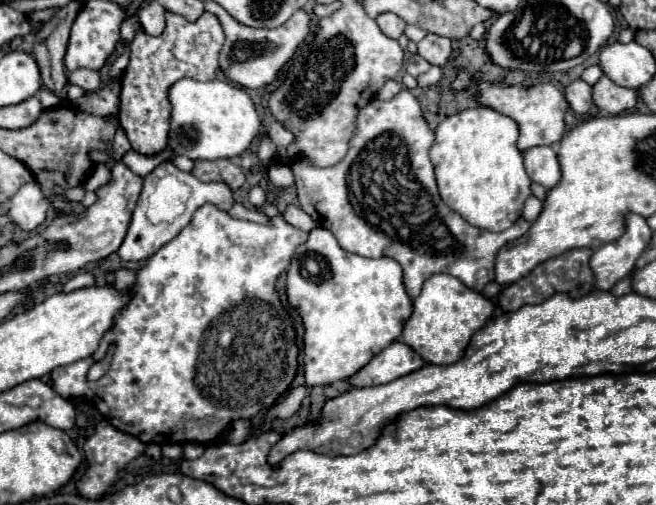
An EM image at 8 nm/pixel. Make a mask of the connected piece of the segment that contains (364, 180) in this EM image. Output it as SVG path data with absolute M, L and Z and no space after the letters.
M403 88L393 100L383 102L375 98L359 112L357 132L349 144L349 152L337 166L313 168L313 164L307 160L297 160L291 166L297 180L301 208L319 226L331 230L343 250L367 258L391 256L397 260L403 268L403 284L411 298L417 298L423 282L439 272L459 278L473 292L481 292L485 284L495 280L493 264L499 248L511 240L521 238L531 226L531 222L519 216L511 228L503 232L489 232L469 224L461 214L453 212L437 192L433 164L429 160L429 148L433 146L433 140L435 132L425 122L417 98L407 88Z

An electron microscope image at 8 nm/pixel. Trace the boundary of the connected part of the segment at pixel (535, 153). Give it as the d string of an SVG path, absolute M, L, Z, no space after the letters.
M537 146L523 150L523 162L527 176L545 188L553 188L553 184L561 180L561 166L551 146Z

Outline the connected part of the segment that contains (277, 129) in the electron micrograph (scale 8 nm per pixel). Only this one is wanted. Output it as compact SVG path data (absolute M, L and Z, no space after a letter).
M273 122L269 128L267 128L267 136L273 140L273 144L277 146L277 154L279 156L285 156L285 148L289 146L289 142L293 140L293 134L291 132L285 132L281 128L281 124Z

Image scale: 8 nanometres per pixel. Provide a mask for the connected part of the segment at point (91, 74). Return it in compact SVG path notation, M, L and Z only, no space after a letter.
M79 68L79 70L73 70L67 78L69 78L69 84L75 84L75 86L83 88L85 92L95 92L101 88L101 78L99 78L99 72L95 72L95 70Z

